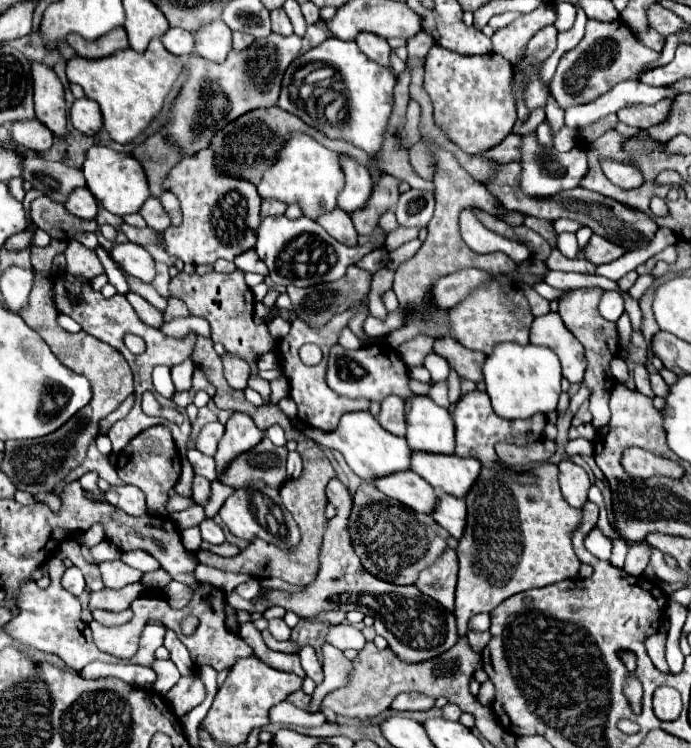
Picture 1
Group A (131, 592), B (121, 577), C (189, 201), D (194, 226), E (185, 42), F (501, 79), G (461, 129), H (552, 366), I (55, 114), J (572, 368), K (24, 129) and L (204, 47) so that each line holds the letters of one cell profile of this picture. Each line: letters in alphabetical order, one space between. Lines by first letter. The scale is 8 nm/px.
A
B
C D
E
F G
H
I
J
K
L

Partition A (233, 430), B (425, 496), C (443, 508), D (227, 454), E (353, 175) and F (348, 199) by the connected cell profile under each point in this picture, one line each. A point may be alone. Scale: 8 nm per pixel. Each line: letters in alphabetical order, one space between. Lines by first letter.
A D
B
C
E F

